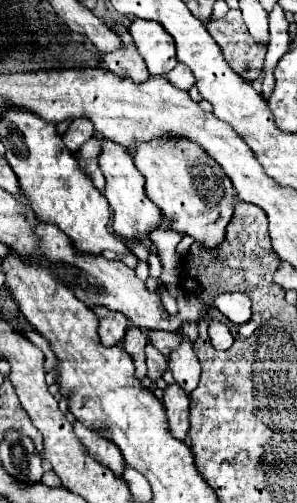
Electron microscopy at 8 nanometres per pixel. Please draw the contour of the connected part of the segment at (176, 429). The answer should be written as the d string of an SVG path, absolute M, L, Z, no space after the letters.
M168 385L164 391L164 399L162 405L166 409L166 419L168 419L168 429L170 433L184 441L188 437L188 429L190 429L190 401L184 395L184 391L180 389L180 385Z

